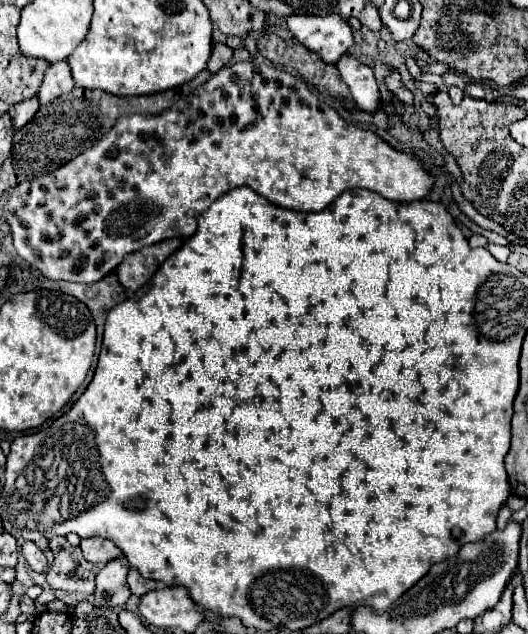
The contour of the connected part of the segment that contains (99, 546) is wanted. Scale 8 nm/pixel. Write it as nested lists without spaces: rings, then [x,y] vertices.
[[[86,538],[80,542],[80,548],[84,552],[84,558],[94,564],[106,564],[114,558],[118,558],[122,552],[114,546],[114,542],[104,538]]]

